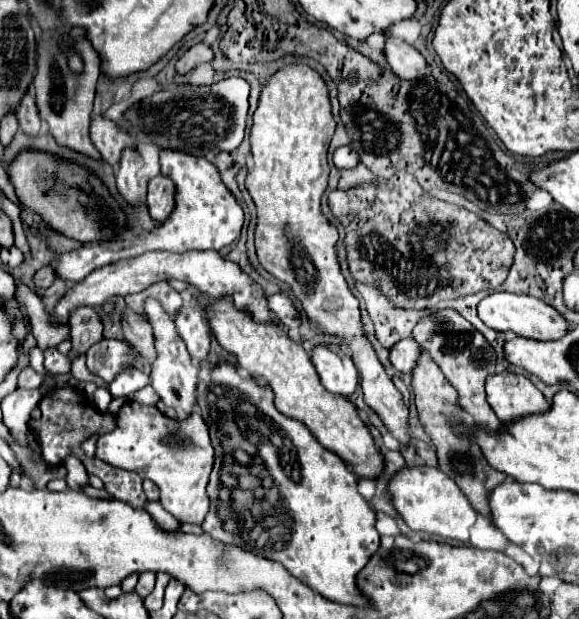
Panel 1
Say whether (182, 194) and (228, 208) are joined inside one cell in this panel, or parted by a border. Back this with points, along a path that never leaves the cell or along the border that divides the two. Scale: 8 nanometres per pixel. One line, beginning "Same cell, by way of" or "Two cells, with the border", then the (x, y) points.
Same cell, by way of (217, 199)

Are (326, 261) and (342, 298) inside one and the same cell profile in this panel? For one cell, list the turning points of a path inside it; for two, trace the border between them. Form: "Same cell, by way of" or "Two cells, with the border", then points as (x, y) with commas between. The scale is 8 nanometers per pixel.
Same cell, by way of (335, 279)

